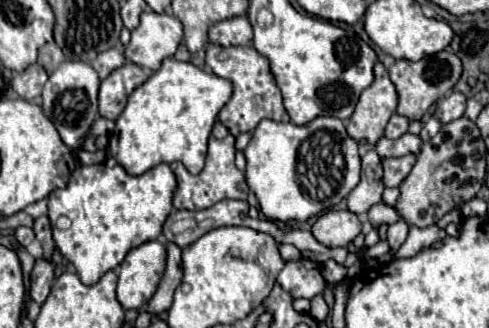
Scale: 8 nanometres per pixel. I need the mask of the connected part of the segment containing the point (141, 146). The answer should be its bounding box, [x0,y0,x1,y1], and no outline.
[115,58,233,176]

